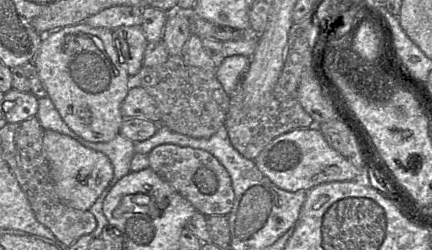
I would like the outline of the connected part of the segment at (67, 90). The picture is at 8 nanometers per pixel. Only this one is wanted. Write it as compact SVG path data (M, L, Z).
M83 21L51 31L43 36L33 64L47 96L73 132L90 142L108 142L120 134L124 120L121 105L133 83L133 78L129 76L122 58L120 59L112 30L90 27Z

